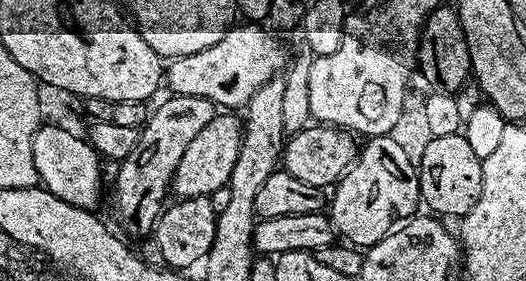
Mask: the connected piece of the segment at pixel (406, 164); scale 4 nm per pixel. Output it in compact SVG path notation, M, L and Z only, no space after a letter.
M395 136L367 138L361 149L356 153L354 162L343 173L342 178L335 183L333 193L329 198L329 217L336 231L343 234L348 243L356 248L366 248L377 244L385 235L390 234L404 220L420 209L419 172L413 158L407 155L407 150L395 139Z

